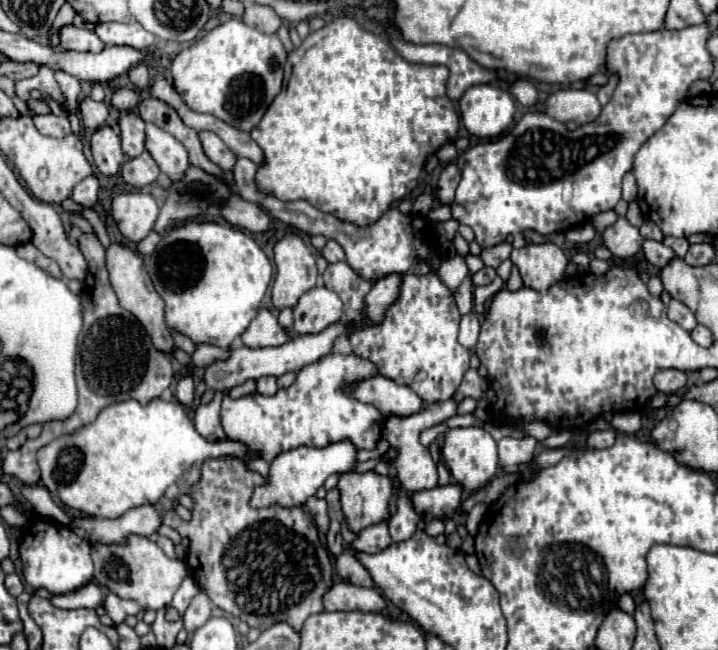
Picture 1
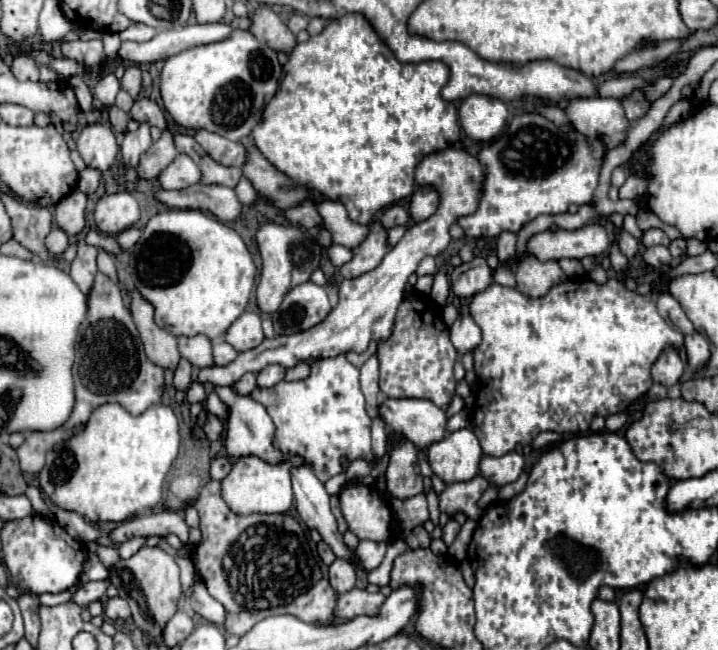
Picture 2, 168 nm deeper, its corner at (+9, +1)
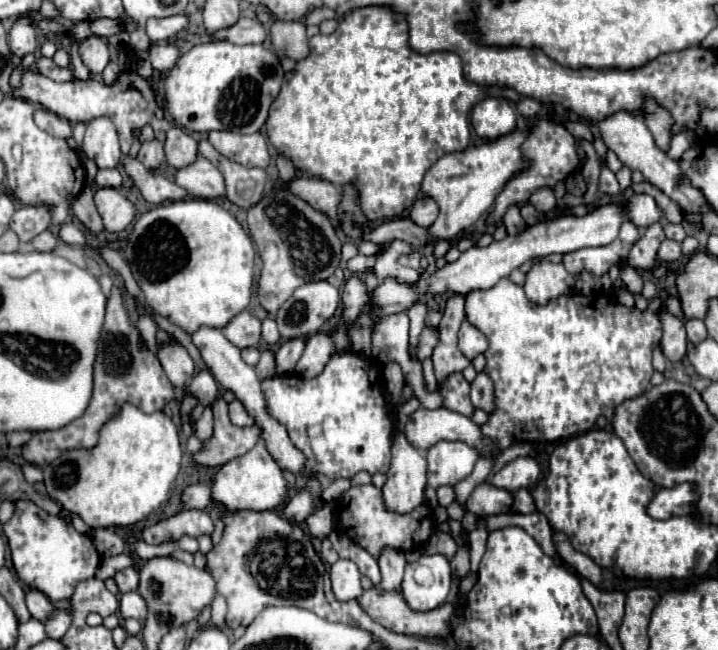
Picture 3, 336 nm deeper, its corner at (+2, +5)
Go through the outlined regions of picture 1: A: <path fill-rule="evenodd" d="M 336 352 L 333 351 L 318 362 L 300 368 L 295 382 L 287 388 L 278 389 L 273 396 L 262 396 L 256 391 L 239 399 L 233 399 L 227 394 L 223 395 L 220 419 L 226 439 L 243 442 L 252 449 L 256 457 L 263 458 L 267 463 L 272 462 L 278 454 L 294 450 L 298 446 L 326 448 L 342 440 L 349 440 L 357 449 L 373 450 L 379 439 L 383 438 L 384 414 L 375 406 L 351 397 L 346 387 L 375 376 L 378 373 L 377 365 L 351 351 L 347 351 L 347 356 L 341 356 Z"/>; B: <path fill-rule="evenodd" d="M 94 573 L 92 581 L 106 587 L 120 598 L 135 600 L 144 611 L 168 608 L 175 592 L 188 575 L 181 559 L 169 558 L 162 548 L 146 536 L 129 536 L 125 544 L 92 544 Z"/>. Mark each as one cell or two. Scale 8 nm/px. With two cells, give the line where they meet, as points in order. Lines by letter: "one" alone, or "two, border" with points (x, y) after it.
A: one
B: one

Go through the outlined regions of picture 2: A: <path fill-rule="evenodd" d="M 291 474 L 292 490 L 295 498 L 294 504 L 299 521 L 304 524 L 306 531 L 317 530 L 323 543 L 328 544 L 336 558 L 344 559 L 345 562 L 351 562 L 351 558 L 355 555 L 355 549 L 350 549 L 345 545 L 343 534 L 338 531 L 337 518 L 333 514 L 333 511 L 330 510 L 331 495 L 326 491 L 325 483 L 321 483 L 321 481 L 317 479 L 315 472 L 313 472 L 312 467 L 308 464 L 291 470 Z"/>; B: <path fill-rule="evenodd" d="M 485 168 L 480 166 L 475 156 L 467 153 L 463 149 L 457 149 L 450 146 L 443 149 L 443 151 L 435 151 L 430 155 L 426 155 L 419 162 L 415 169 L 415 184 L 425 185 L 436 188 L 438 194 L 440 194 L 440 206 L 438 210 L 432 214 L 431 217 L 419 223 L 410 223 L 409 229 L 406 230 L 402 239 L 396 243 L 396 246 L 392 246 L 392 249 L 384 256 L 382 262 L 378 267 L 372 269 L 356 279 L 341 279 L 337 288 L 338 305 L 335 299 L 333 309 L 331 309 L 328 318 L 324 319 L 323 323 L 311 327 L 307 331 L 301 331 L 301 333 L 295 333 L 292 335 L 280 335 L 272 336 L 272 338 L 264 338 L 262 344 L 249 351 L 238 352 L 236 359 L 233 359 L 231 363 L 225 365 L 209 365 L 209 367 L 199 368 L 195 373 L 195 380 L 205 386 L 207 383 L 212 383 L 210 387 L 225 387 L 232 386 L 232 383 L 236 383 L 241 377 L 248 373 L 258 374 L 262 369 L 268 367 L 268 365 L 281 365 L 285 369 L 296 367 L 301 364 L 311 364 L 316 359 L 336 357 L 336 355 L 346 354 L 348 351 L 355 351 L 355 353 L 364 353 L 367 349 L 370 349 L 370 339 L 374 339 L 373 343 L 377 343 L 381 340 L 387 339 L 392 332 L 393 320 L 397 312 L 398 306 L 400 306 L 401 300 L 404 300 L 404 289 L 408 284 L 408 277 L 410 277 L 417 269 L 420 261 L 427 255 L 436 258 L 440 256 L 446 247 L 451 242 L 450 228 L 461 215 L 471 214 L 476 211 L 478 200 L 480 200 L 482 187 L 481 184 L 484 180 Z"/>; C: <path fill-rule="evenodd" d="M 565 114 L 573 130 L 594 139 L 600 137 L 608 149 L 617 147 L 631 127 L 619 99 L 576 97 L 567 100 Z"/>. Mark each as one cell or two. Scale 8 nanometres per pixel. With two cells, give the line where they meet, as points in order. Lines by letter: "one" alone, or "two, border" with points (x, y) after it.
A: one
B: one
C: one

